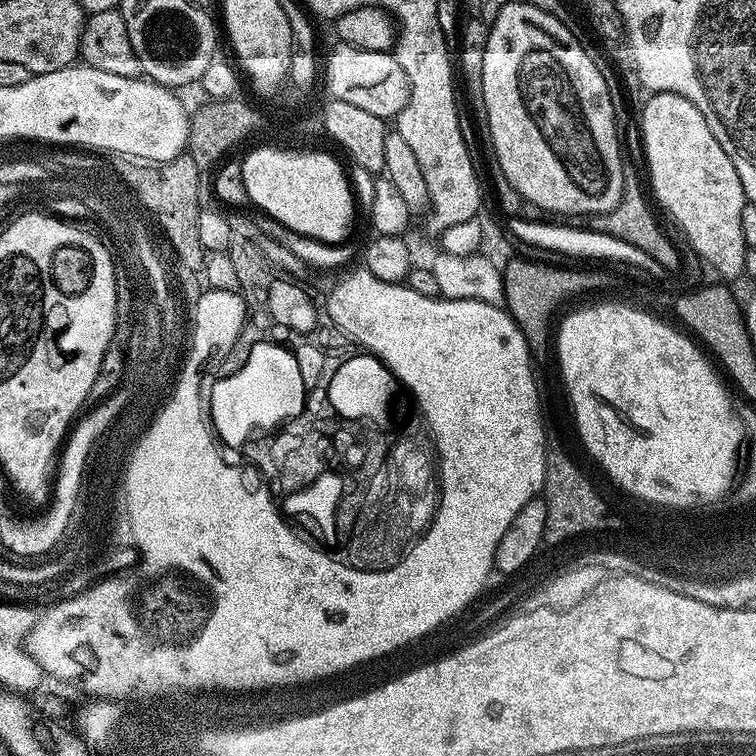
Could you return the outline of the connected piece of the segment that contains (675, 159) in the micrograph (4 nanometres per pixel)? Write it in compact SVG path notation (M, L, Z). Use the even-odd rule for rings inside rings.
M657 92L647 97L644 113L640 116L640 132L644 135L644 156L648 159L648 176L652 179L651 195L656 195L655 203L665 208L676 219L678 227L684 231L688 244L717 272L717 277L744 276L744 239L742 238L742 206L745 204L742 182L734 162L718 146L718 138L710 134L706 118L686 98L673 92Z

